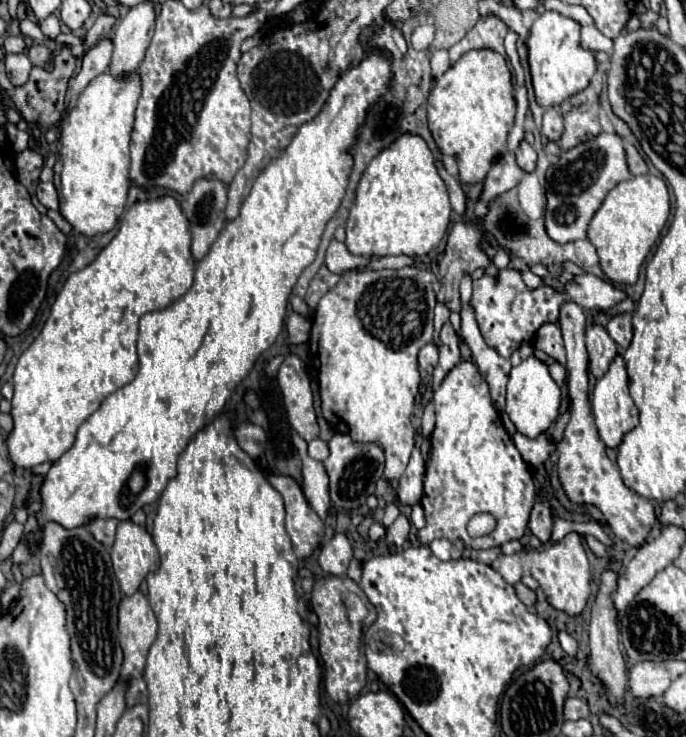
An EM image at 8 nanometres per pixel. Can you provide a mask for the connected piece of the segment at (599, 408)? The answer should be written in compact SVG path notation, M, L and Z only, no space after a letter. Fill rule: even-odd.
M620 355L612 361L608 373L602 379L598 379L596 385L594 385L592 413L594 413L594 419L596 419L600 439L604 441L606 447L612 447L612 449L616 449L622 443L624 435L638 425L638 409L636 409L636 405L634 405L634 401L628 393L626 365L624 365L624 359Z

